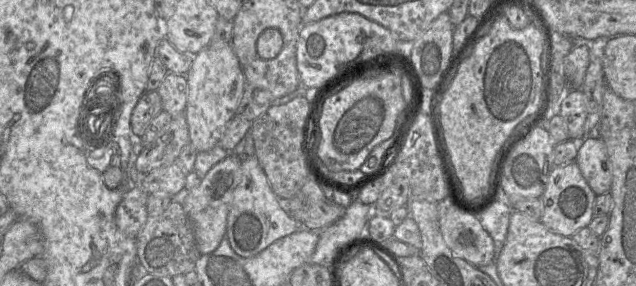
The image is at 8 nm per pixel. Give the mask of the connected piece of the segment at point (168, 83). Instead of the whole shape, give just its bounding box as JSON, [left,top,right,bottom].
[158,72,188,116]

